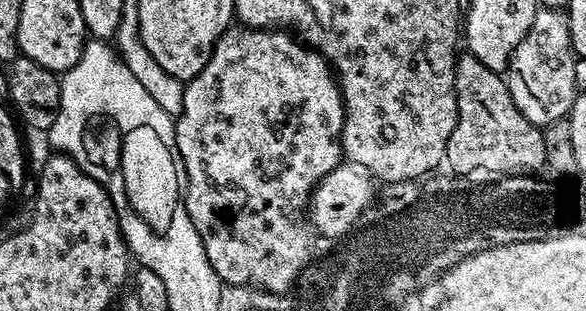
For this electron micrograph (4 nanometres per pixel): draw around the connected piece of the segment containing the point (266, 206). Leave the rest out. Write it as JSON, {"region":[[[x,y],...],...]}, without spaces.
{"region":[[[232,25],[224,31],[220,39],[215,42],[213,53],[209,57],[209,61],[205,65],[205,69],[201,69],[201,73],[197,73],[197,77],[193,77],[183,88],[183,111],[175,119],[175,140],[177,141],[177,149],[181,153],[181,161],[183,168],[187,174],[187,212],[193,221],[193,225],[197,229],[197,233],[201,237],[201,245],[205,245],[205,257],[209,261],[209,265],[213,265],[213,269],[217,273],[217,277],[226,286],[241,286],[258,289],[260,292],[272,291],[273,294],[279,295],[282,291],[287,291],[299,279],[299,274],[306,269],[311,263],[311,254],[315,251],[315,239],[317,240],[317,232],[309,222],[308,207],[311,202],[311,195],[319,186],[321,180],[332,171],[335,166],[344,158],[343,154],[343,94],[339,91],[339,81],[335,78],[331,64],[327,62],[327,58],[320,55],[318,51],[311,50],[310,47],[304,45],[294,34],[288,33],[283,29],[260,29],[257,27],[244,27],[242,25]]]}

